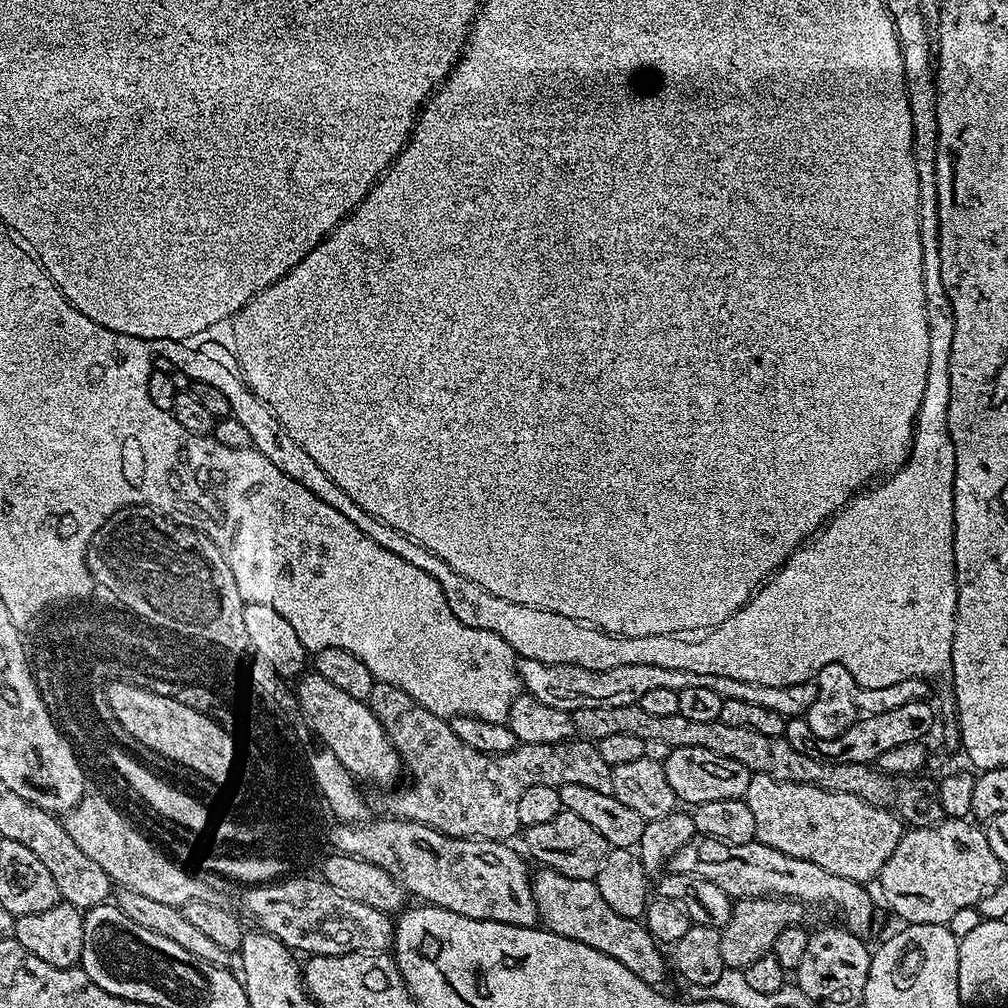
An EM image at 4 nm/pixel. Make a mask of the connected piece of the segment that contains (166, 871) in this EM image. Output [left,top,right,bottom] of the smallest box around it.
[62,794,213,909]

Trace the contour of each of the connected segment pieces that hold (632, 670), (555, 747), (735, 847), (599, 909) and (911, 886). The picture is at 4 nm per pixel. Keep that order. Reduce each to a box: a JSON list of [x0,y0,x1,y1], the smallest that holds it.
[[518,659,816,718],[367,682,612,840],[670,834,876,938],[532,870,670,986],[878,818,1006,925]]

